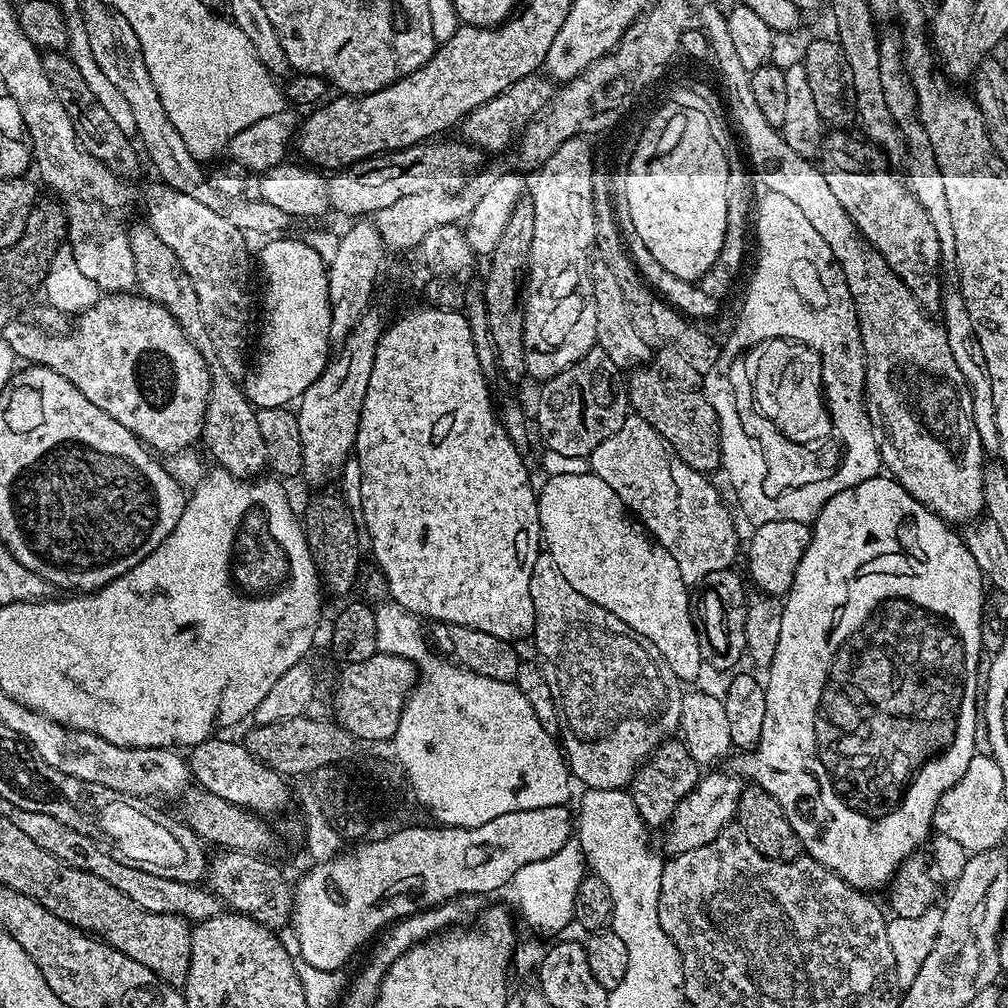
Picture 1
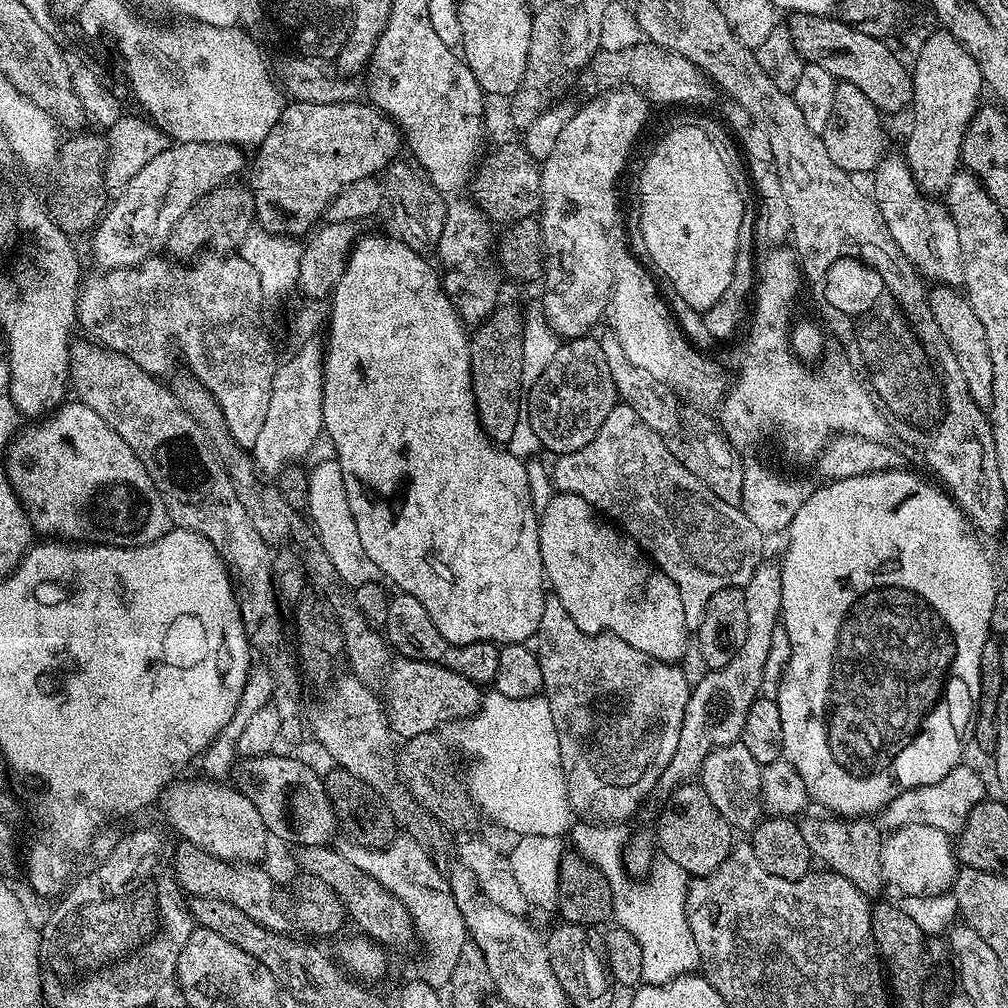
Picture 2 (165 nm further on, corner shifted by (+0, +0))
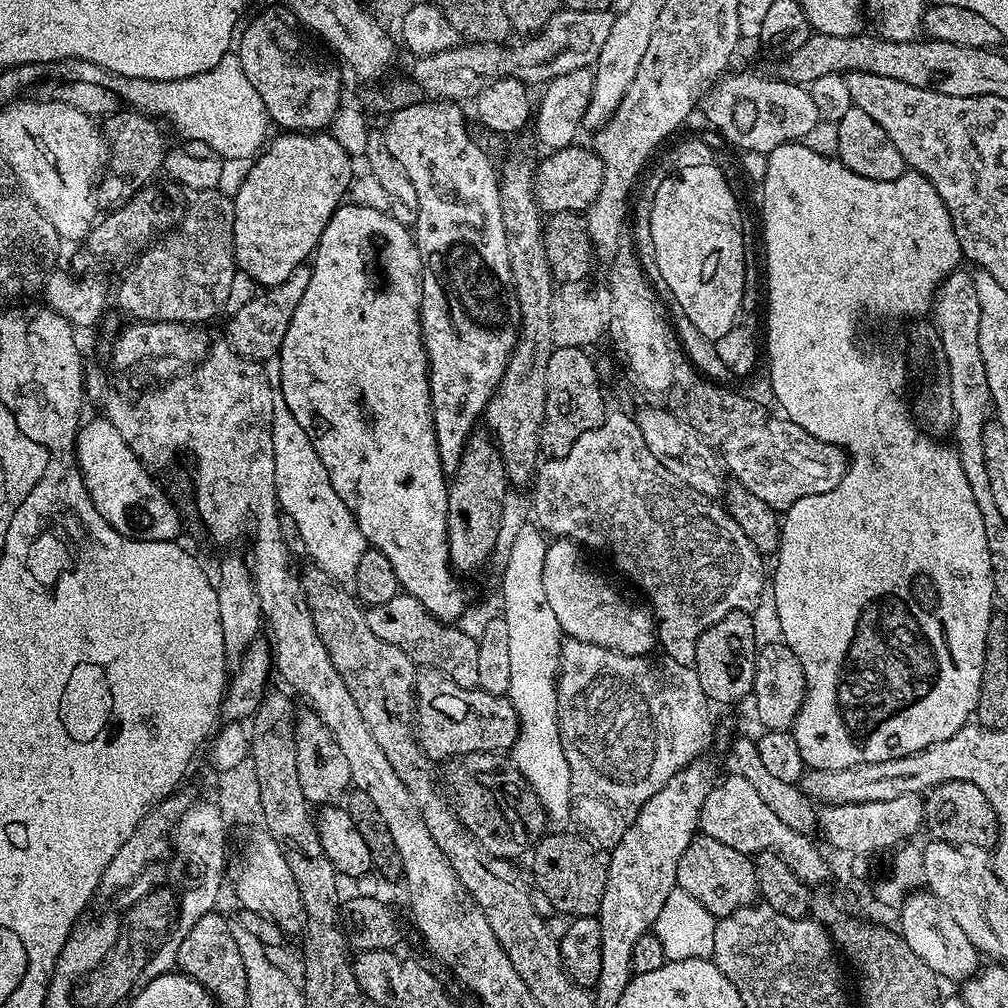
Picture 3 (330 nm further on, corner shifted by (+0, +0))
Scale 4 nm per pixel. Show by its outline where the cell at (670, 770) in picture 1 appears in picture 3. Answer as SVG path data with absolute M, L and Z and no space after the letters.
M697 834L692 837L690 846L686 846L682 862L678 862L676 887L686 890L690 898L698 898L712 916L729 916L757 899L756 865L749 853L734 850L734 846L718 842L718 838Z

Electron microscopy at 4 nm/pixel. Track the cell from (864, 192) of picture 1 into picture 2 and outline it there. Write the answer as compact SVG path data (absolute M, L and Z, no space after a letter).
M936 286L928 292L928 305L938 327L942 329L942 335L946 337L946 342L950 342L950 350L954 350L954 359L962 370L962 378L966 378L966 390L970 390L970 398L974 398L979 408L991 409L994 362L990 362L986 330L982 327L982 322L978 322L978 314L974 314L967 295L944 286Z

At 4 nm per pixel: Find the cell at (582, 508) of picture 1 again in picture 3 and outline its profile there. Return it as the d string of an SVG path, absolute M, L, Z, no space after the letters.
M553 539L546 550L546 562L542 562L542 586L546 590L546 602L550 602L550 610L554 610L554 618L558 618L558 626L565 637L582 642L590 642L594 646L602 646L606 650L614 650L627 656L646 656L657 647L656 622L647 607L639 608L631 604L606 577L595 572L588 565L585 549L574 540Z

